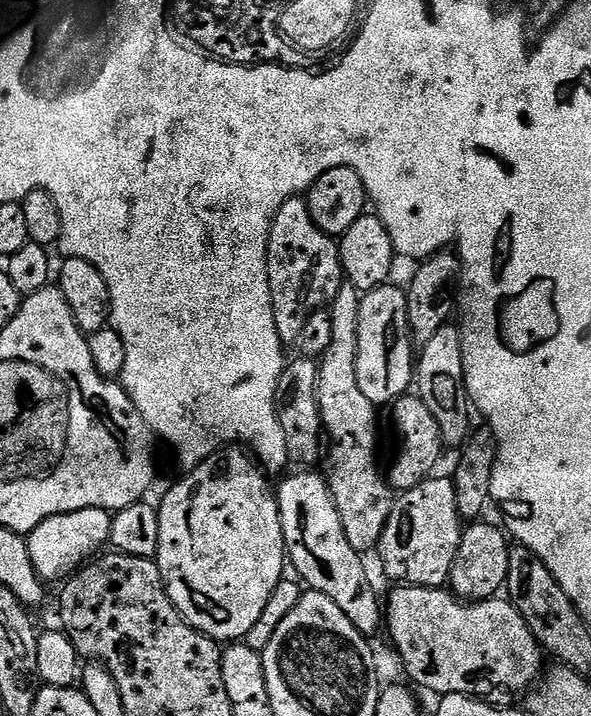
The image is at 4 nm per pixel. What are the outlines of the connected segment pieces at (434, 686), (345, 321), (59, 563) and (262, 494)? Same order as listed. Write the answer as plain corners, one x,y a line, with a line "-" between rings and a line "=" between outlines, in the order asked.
393,588
388,600
386,596
386,632
388,628
401,662
408,667
407,679
417,689
496,698
492,696
527,693
541,679
545,653
522,614
507,599
465,602
444,588
=
345,282
332,299
330,311
334,326
330,330
330,346
318,360
320,381
316,393
320,417
330,441
326,452
328,489
332,491
338,518
342,518
346,542
350,542
356,552
368,554
380,543
382,530
390,518
394,492
381,469
380,472
376,469
377,405
372,404
370,398
362,394
362,386
358,386
358,310
361,295
353,284
=
91,508
58,514
43,520
27,537
30,558
40,579
45,582
64,582
69,576
79,572
101,551
100,547
108,544
112,518
113,513
107,512
104,508
=
225,446
220,449
219,452
215,452
210,458
206,458
197,468
191,469
187,474
184,474
184,477
169,490
168,493
164,496
164,501
159,501
158,511
160,517
158,518
158,550
154,557
157,566
160,568
160,573
164,579
164,589
168,592
168,597
172,599
172,605
180,611
181,616
189,624
190,627
196,628
197,631
201,632
202,635
210,637
210,639
217,642
240,642
247,637
250,626
254,626
254,622
258,622
259,616
262,615
262,610
266,610
266,602
270,602
270,594
274,594
274,586
278,586
278,582
285,575
284,564
286,568
286,549
284,546
284,527
280,521
280,502
277,496
277,493
274,491
273,485
272,488
268,485
269,477
265,475
262,471
259,463
243,447
240,446

